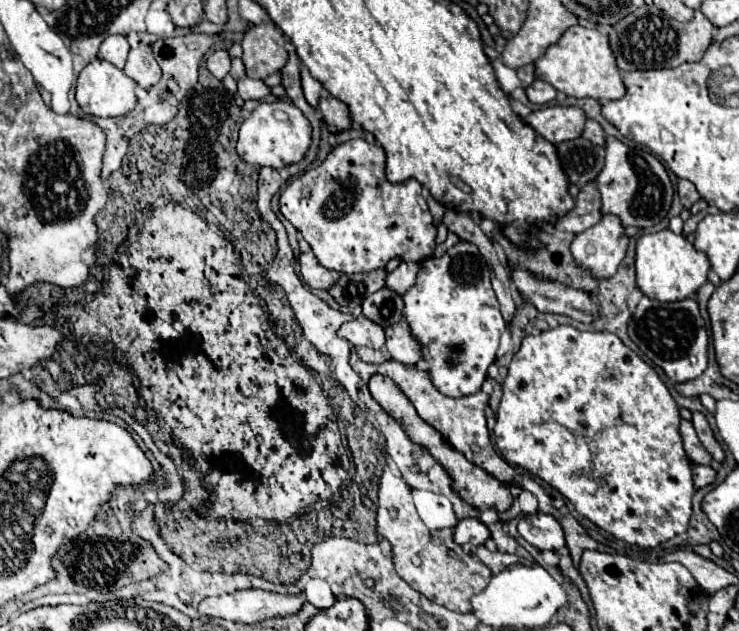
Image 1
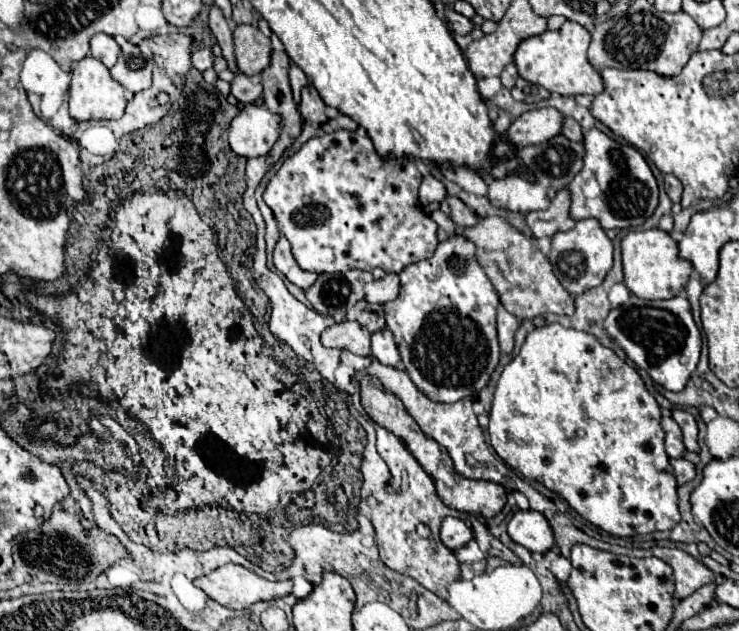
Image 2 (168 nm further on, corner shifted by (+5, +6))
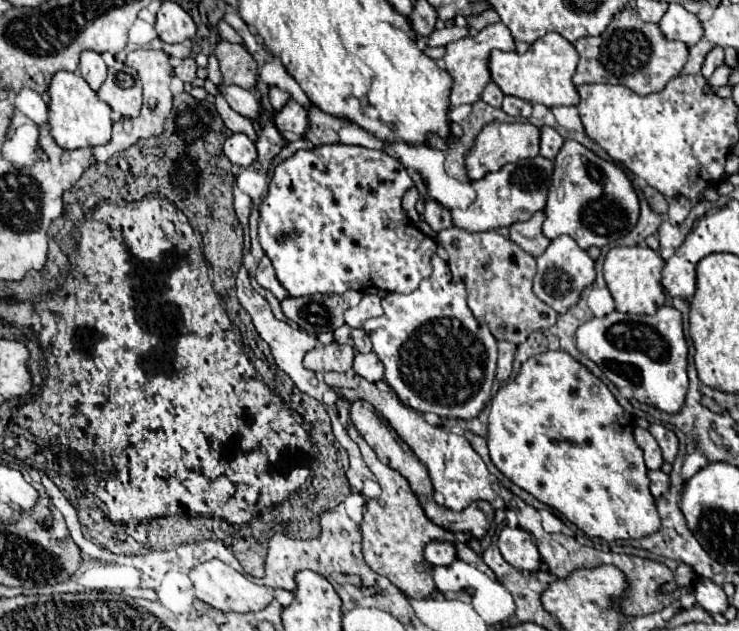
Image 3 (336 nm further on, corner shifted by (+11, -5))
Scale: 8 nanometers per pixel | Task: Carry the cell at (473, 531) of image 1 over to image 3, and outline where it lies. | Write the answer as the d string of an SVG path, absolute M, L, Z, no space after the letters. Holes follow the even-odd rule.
M431 541L425 547L425 559L431 565L451 565L451 561L457 557L455 545L447 541Z

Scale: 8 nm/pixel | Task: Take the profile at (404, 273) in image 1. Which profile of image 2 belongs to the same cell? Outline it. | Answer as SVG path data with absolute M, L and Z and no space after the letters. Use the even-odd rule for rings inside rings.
M385 274L385 278L365 284L363 290L365 290L365 300L369 304L387 304L395 300L395 296L399 294L399 276Z

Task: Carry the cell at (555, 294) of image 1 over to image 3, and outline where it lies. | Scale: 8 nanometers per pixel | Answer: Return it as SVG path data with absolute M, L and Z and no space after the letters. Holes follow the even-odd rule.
M451 227L437 233L437 241L449 255L449 269L453 281L463 281L469 295L469 309L483 321L495 339L507 339L519 345L529 333L547 329L557 321L557 311L543 303L533 293L535 277L535 257L521 251L517 243L495 231L469 233L459 227Z

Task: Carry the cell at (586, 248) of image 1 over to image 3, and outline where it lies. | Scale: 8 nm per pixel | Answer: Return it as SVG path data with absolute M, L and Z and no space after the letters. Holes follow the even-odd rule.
M569 235L553 239L551 245L545 249L545 253L537 257L537 275L533 291L541 301L551 305L557 313L565 313L573 303L577 303L581 299L583 289L589 287L593 281L595 281L595 261Z

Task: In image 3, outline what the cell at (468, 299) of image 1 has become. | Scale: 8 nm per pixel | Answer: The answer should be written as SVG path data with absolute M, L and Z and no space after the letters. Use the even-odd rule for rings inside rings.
M433 257L433 273L409 293L389 293L383 299L383 315L367 319L363 329L371 337L373 351L385 365L385 379L397 397L419 413L471 419L479 415L491 397L497 369L497 339L483 323L473 319L467 307L463 283L453 281L441 257Z

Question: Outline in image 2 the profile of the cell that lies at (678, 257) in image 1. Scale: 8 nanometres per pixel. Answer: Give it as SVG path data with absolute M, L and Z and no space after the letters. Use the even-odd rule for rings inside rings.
M633 230L621 240L621 254L623 254L623 284L627 290L645 300L667 300L677 296L691 274L691 264L687 260L679 260L677 242L663 230Z

